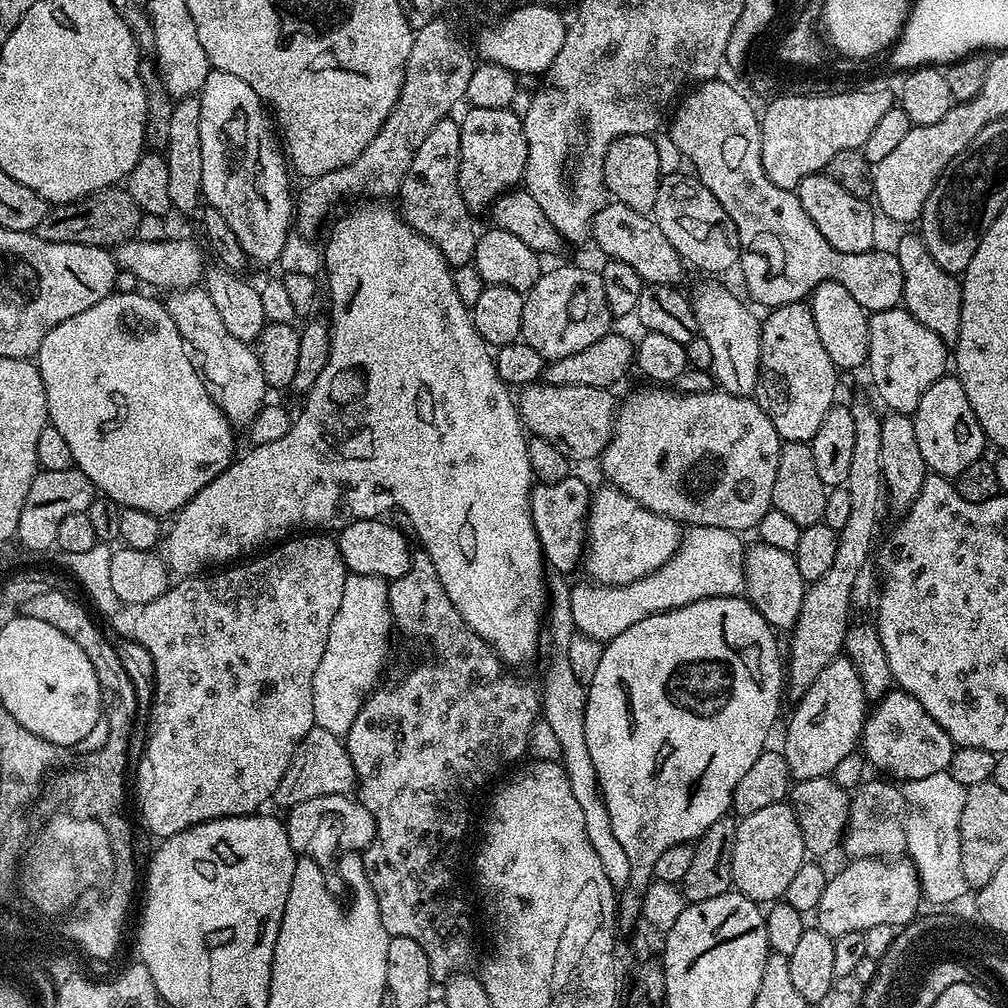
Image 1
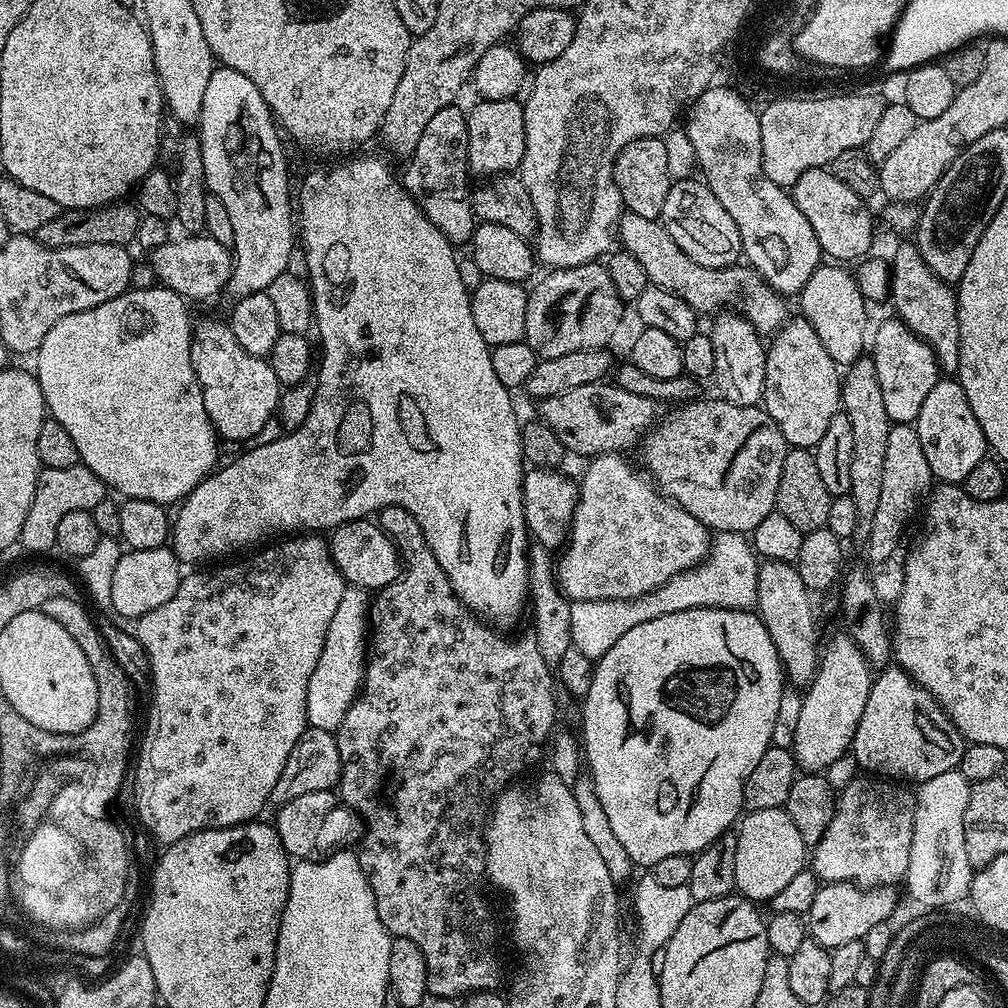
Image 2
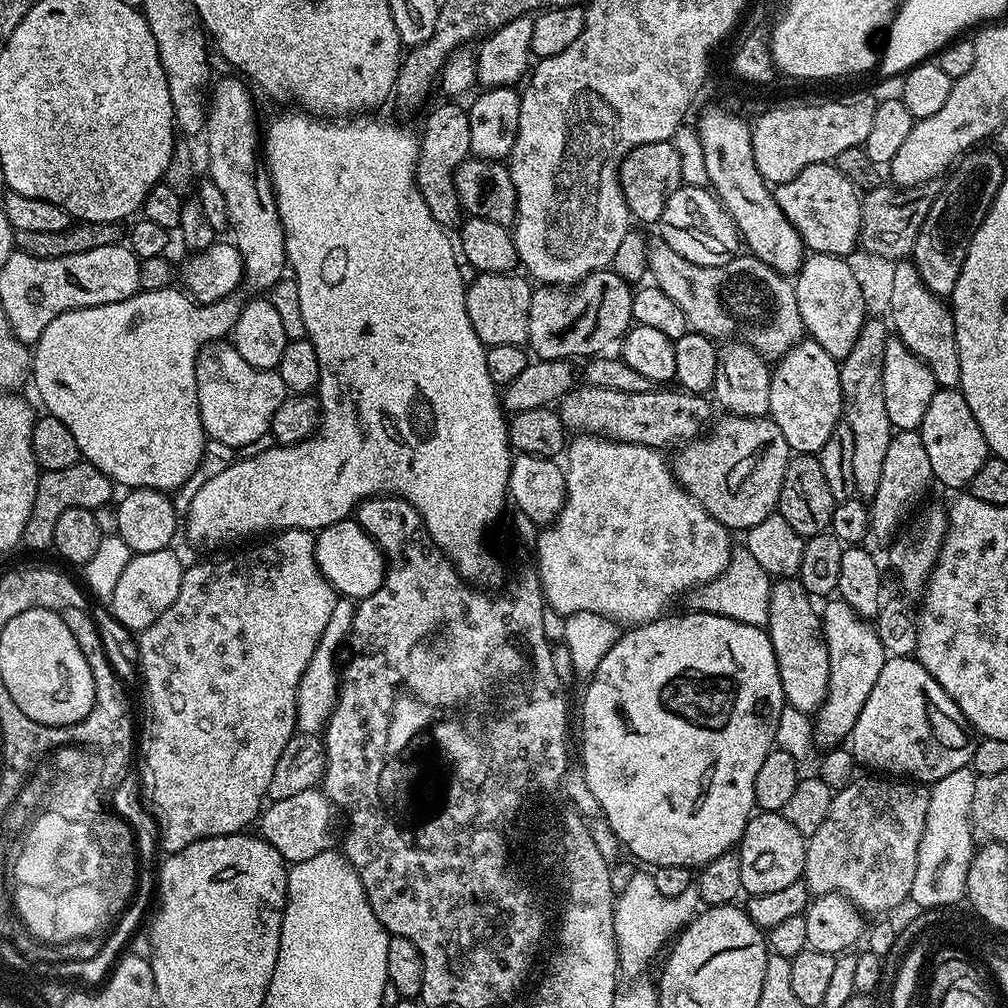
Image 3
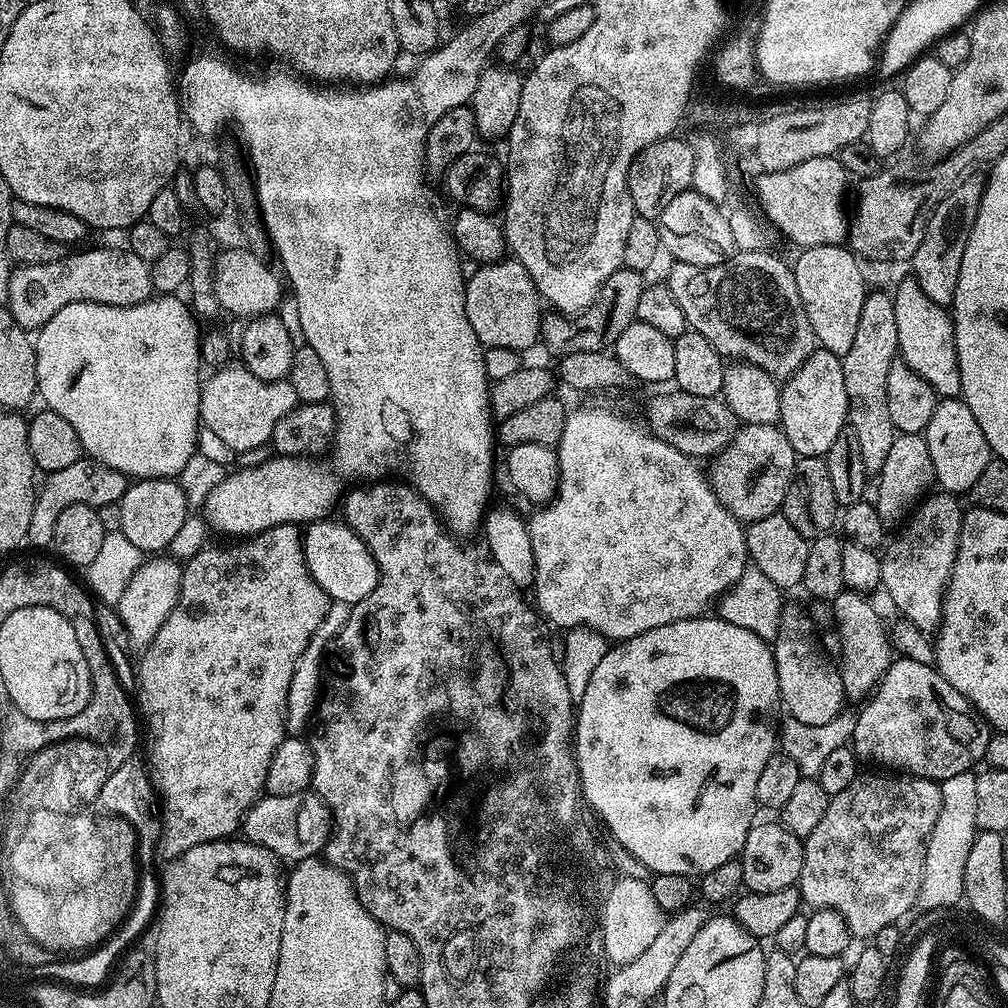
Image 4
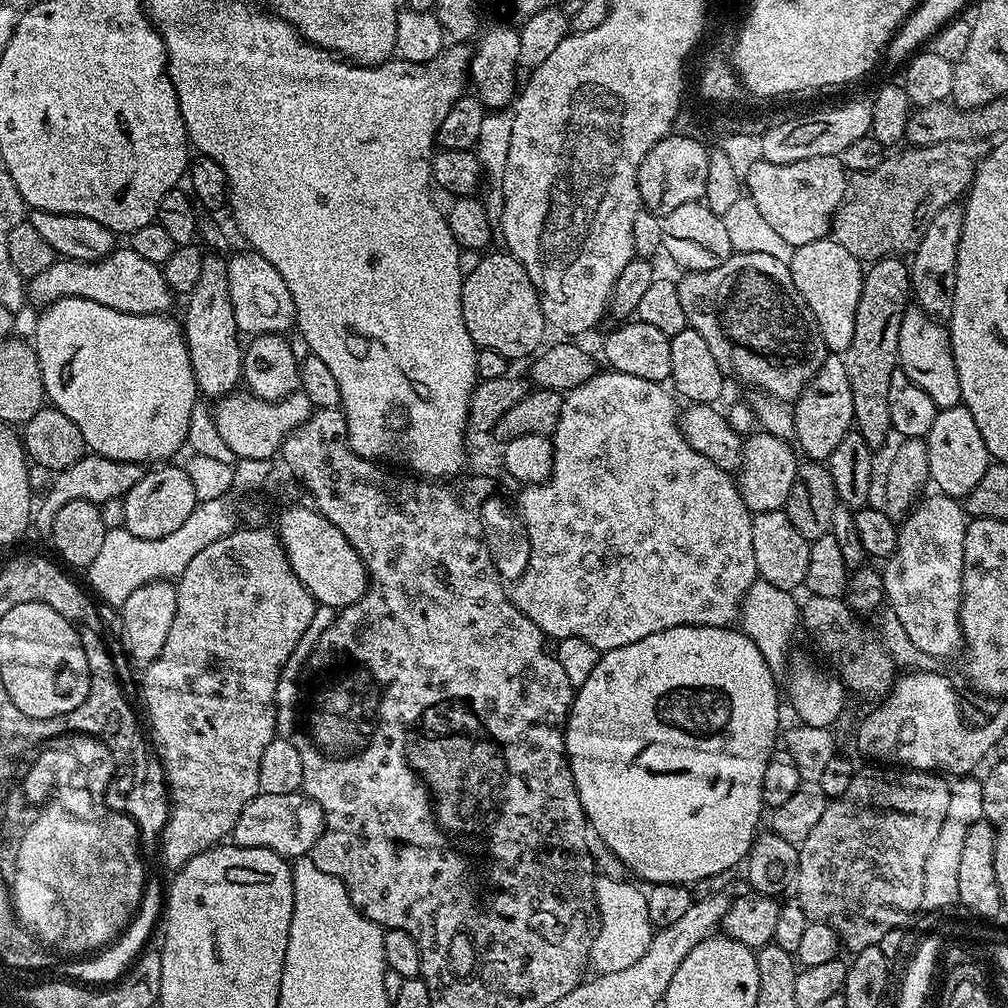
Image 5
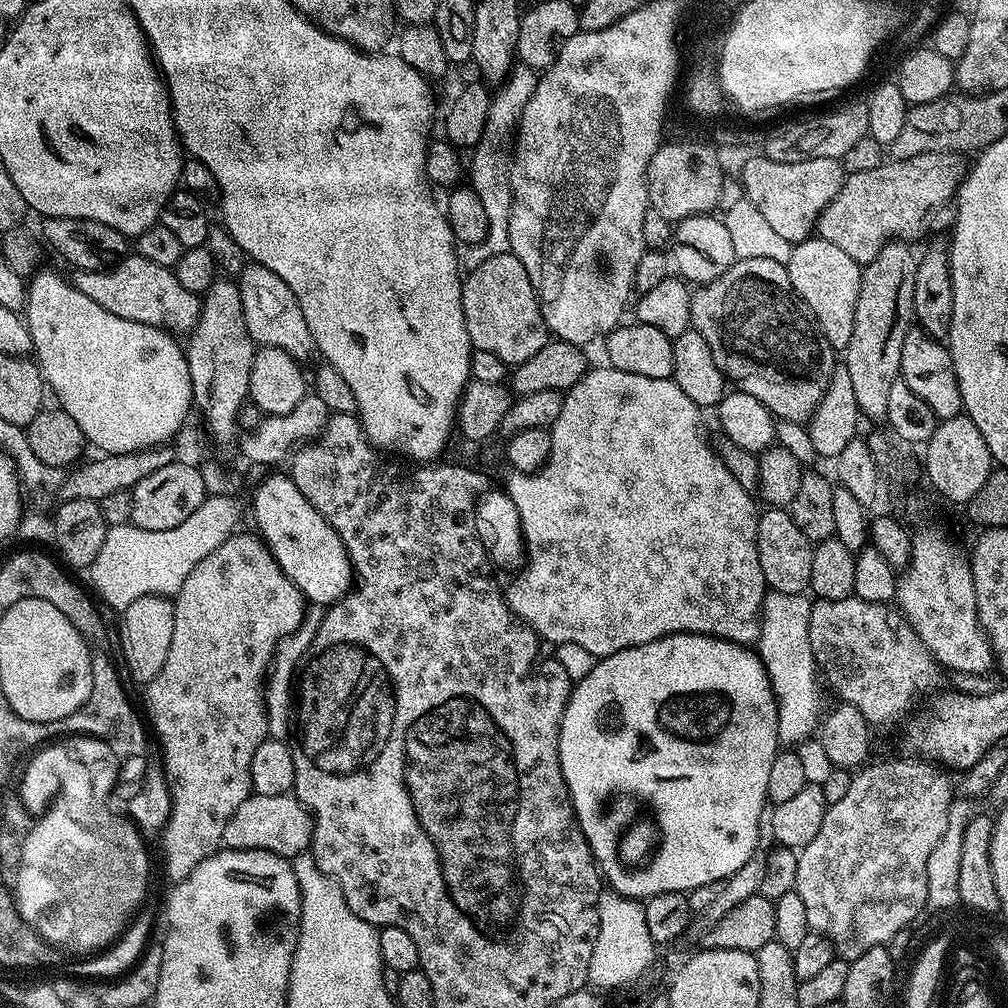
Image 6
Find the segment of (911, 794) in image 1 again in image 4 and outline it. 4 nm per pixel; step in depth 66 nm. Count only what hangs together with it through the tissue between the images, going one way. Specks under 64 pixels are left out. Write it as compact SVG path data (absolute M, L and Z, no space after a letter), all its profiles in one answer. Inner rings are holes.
M969 770L962 774L954 774L954 778L946 778L941 784L942 810L938 810L938 822L934 822L934 830L926 846L926 858L922 870L922 886L916 899L921 909L953 908L964 899L962 874L966 871L966 858L970 855L970 846L974 846L974 838L978 831L978 782L977 773Z

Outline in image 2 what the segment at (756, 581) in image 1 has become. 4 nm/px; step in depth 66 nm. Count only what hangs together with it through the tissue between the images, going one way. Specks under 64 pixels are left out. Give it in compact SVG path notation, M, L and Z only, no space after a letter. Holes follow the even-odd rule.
M764 560L758 570L758 598L756 599L755 611L760 617L760 621L766 626L774 646L778 650L780 666L784 669L784 674L789 685L792 684L799 690L807 689L816 677L816 667L820 665L822 655L821 645L816 645L816 616L812 613L812 600L808 588L798 578L798 570L795 564L778 562L777 560Z

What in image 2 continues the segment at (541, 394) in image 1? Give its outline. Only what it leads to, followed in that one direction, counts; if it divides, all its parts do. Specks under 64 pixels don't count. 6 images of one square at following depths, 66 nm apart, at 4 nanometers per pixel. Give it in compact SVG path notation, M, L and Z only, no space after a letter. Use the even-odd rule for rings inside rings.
M612 382L574 386L566 394L539 401L538 408L539 419L558 434L558 442L562 442L565 450L577 452L583 458L620 454L625 451L623 448L632 448L635 444L637 447L658 420L658 404L651 395L626 394L626 390Z

